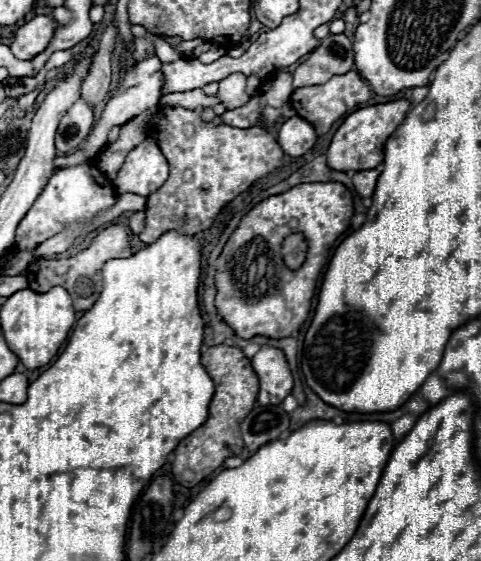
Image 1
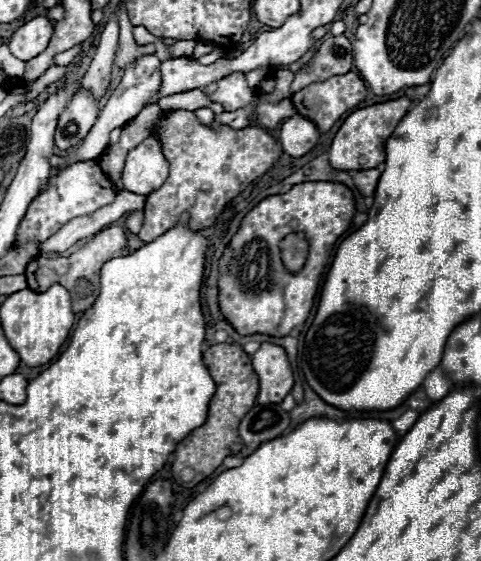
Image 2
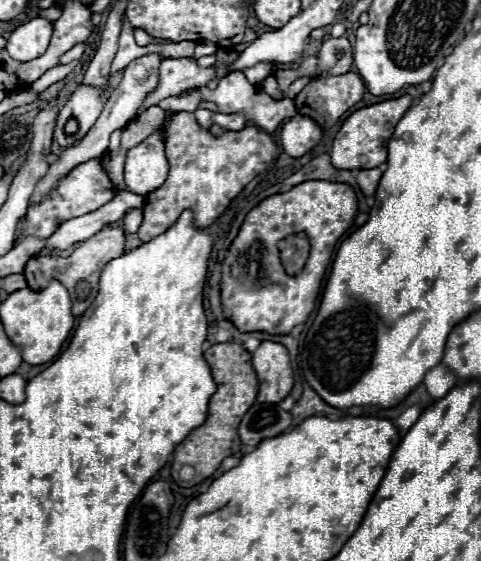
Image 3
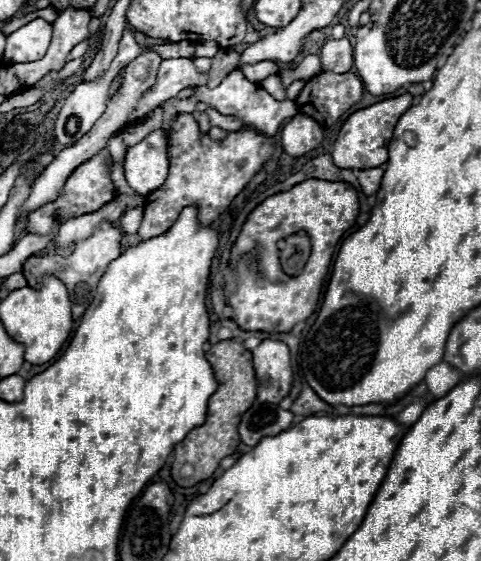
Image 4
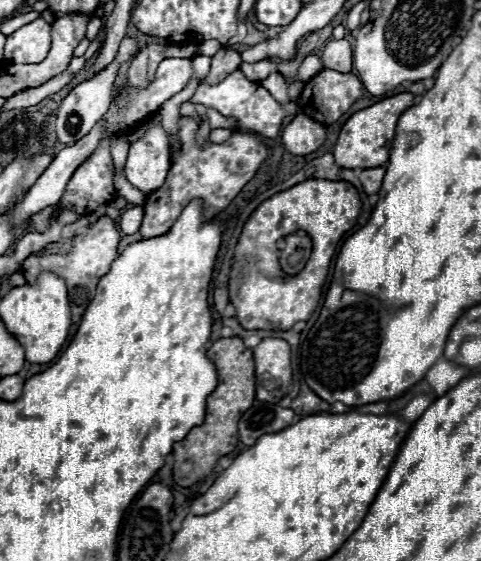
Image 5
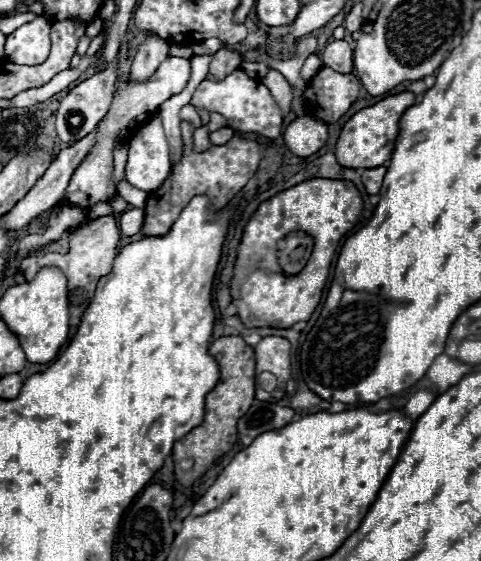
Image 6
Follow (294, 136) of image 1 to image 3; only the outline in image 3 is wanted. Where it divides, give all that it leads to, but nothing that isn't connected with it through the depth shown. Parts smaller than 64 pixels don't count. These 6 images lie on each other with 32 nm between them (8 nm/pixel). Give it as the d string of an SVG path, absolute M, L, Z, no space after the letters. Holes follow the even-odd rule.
M296 114L290 122L286 122L280 132L284 152L294 158L300 158L306 152L310 152L314 146L318 146L320 140L322 140L322 128L302 114Z

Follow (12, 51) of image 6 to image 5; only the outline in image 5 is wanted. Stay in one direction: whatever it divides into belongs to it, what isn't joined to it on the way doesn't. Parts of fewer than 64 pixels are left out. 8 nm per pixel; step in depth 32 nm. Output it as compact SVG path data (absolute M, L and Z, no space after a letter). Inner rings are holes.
M36 18L8 36L4 58L12 64L36 64L46 58L48 50L50 24L44 18Z

